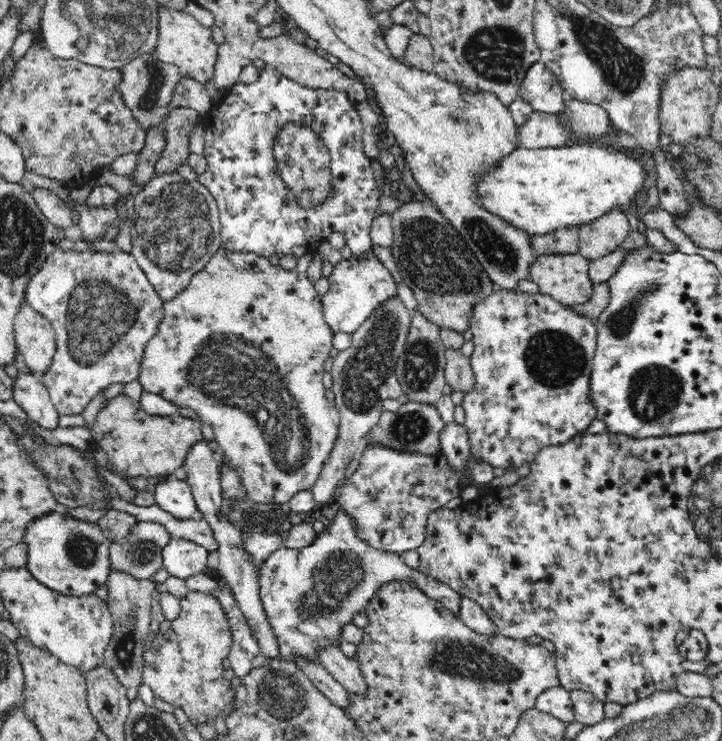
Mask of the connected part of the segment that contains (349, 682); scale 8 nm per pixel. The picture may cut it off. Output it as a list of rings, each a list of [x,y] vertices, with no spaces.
[[[332,646],[320,652],[319,663],[352,695],[367,695],[367,682],[358,661]]]

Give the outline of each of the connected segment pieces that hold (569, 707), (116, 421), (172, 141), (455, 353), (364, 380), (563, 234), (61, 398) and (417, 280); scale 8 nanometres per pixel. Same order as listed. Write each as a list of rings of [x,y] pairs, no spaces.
[[[562,686],[546,689],[535,705],[539,712],[550,714],[566,725],[576,722],[570,693]]]
[[[121,393],[112,398],[96,416],[96,422],[91,430],[93,436],[93,447],[100,447],[106,452],[108,462],[112,464],[113,470],[127,474],[128,476],[165,476],[172,474],[176,468],[182,467],[186,452],[192,444],[200,442],[202,431],[200,420],[182,417],[181,415],[166,414],[164,416],[148,414],[139,401],[135,401],[128,395]]]
[[[176,107],[170,110],[164,122],[164,150],[154,164],[154,176],[175,173],[181,164],[186,164],[190,156],[188,137],[198,119],[199,114],[192,108]]]
[[[448,348],[446,351],[445,378],[446,383],[454,391],[466,394],[476,386],[476,376],[471,367],[470,357],[461,353],[460,350]]]
[[[400,297],[388,299],[351,334],[351,345],[334,357],[331,368],[334,382],[331,389],[339,414],[339,435],[321,475],[310,490],[318,508],[330,509],[334,505],[336,488],[341,486],[348,464],[356,452],[360,456],[360,450],[367,442],[367,434],[379,423],[385,411],[382,402],[387,398],[397,399],[403,394],[395,370],[404,350],[411,316],[412,313],[402,305]]]
[[[564,228],[544,235],[534,235],[533,249],[540,255],[565,255],[579,252],[579,228]]]
[[[61,249],[54,251],[28,281],[23,302],[45,316],[57,336],[53,363],[40,378],[60,415],[81,414],[100,390],[117,382],[126,385],[133,379],[137,380],[144,348],[156,334],[162,320],[162,299],[154,291],[136,259],[124,251],[116,254],[93,250],[80,253]]]
[[[420,198],[417,202],[410,201],[392,214],[394,225],[394,240],[390,246],[395,264],[406,283],[418,300],[418,312],[422,313],[430,322],[437,324],[441,329],[448,328],[464,333],[470,328],[471,312],[473,308],[492,294],[494,286],[488,274],[478,262],[476,255],[465,244],[461,235],[432,206],[429,200]]]

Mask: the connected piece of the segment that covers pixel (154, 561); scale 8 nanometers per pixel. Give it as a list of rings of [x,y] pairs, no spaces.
[[[137,522],[120,542],[110,544],[109,561],[111,571],[128,574],[135,580],[150,579],[163,568],[161,550],[168,544],[171,537],[166,527],[160,523]]]

